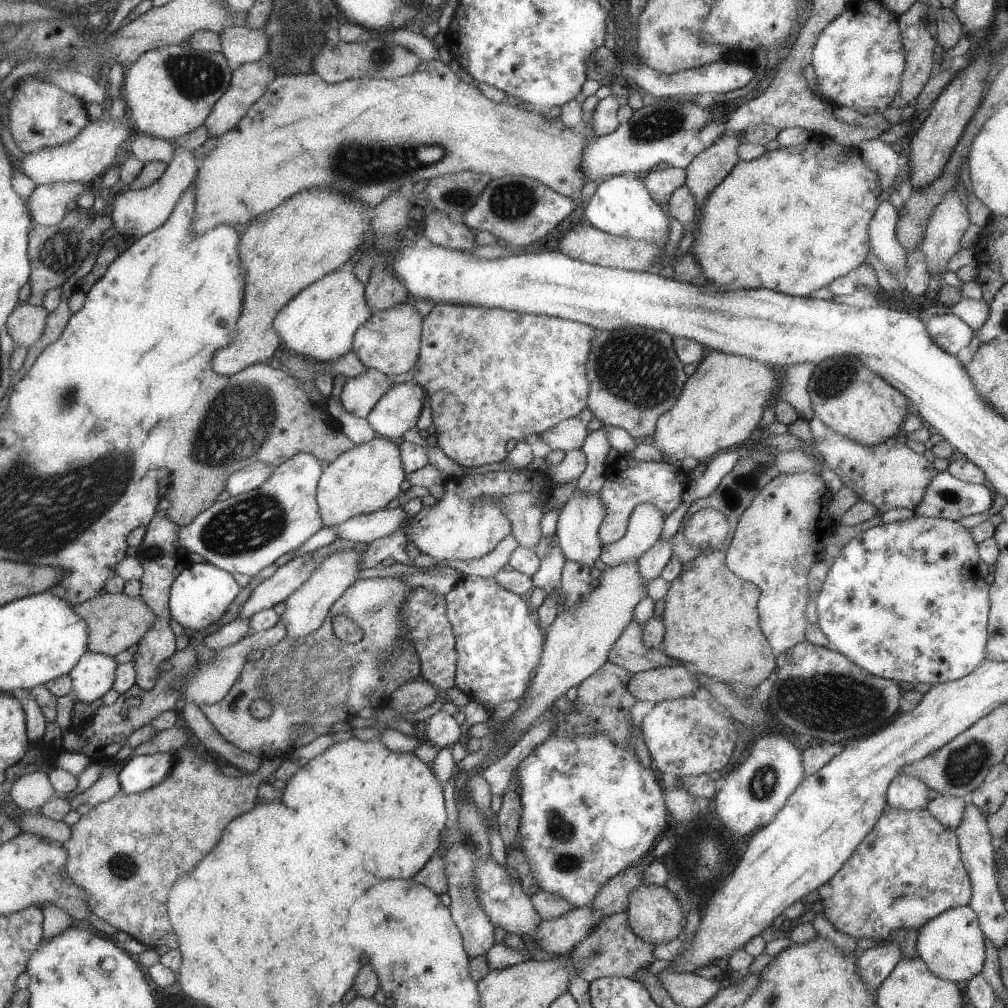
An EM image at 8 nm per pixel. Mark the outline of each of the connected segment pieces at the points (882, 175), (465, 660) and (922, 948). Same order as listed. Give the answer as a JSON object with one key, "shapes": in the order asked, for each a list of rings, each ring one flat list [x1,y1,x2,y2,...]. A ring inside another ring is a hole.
{"shapes":[[[879,138,863,140,857,144,857,148,862,152,863,164,867,164,867,168,871,168,879,176,881,190,889,192,887,202,901,214,905,198,899,194,895,180,899,176,903,155,895,153,889,144,881,142]],[[465,575,445,595,446,616,453,625,458,660,454,686,469,699,476,700,489,713,501,702,521,698,531,683,531,670,539,663,545,636,531,618,529,606,518,594,509,592,492,577]],[[968,904,941,912,918,928,915,948,935,976,949,982,967,982,982,971,985,960,985,936,978,924,977,913]]]}

